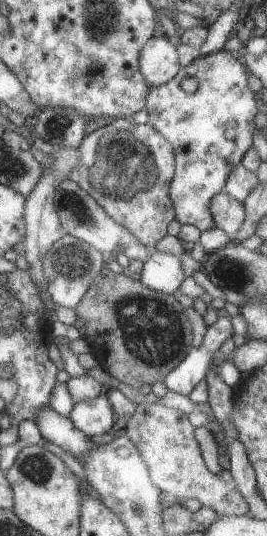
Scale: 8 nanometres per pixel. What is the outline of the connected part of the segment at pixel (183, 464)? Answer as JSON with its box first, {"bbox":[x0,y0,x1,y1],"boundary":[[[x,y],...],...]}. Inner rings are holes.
{"bbox":[122,401,246,517],"boundary":[[[157,401],[135,407],[133,417],[126,421],[122,432],[143,457],[155,487],[181,501],[196,499],[202,506],[207,506],[217,513],[218,517],[246,515],[245,499],[235,488],[229,489],[219,476],[213,475],[207,469],[194,438],[194,427],[187,420],[187,414],[165,407]]]}

